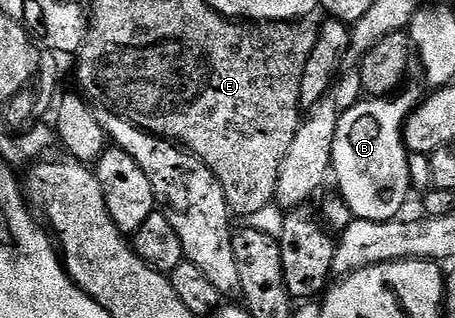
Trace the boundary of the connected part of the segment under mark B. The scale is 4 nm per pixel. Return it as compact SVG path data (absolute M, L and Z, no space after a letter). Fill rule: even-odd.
M400 94L366 97L338 117L331 174L337 177L340 198L349 206L353 218L392 222L411 195L409 154L403 131L405 120L413 111L415 98Z

